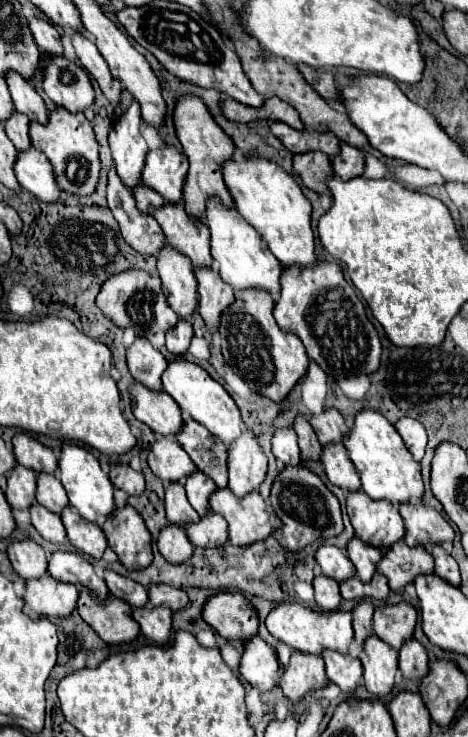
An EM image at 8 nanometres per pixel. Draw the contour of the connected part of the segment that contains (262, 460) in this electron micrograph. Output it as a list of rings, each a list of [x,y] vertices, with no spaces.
[[[245,428],[241,438],[227,446],[229,490],[245,496],[249,490],[259,490],[267,472],[267,458],[257,442],[257,436]]]

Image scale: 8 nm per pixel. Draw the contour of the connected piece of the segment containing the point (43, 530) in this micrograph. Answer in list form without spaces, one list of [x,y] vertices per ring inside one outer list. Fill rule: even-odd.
[[[33,504],[29,508],[29,514],[31,514],[31,524],[37,528],[37,532],[53,542],[53,544],[63,544],[67,542],[67,534],[65,534],[65,528],[63,528],[63,522],[61,522],[61,516],[45,510],[41,504]]]

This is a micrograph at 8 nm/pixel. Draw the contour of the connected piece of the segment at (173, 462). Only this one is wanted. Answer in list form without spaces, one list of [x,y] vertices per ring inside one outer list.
[[[157,436],[157,440],[149,446],[147,462],[153,474],[165,484],[183,482],[189,474],[197,472],[197,466],[193,466],[191,458],[185,454],[185,450],[181,450],[175,438]]]

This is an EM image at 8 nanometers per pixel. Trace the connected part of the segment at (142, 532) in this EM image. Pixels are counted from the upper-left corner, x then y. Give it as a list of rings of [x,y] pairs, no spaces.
[[[129,504],[125,508],[117,508],[113,518],[105,520],[103,532],[107,536],[109,548],[115,550],[125,568],[147,568],[151,564],[151,534],[135,508]]]

